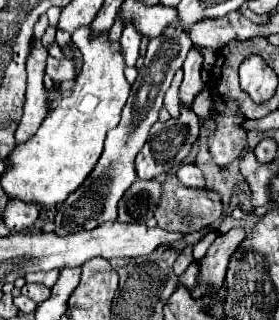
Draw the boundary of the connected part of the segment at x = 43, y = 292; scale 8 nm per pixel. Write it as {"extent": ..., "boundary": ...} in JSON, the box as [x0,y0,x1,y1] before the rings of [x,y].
{"extent":[21,284,51,304],"boundary":[[[25,284],[21,288],[21,294],[29,296],[35,304],[41,304],[43,300],[47,300],[51,296],[51,290],[47,286],[43,286],[43,284]]]}

